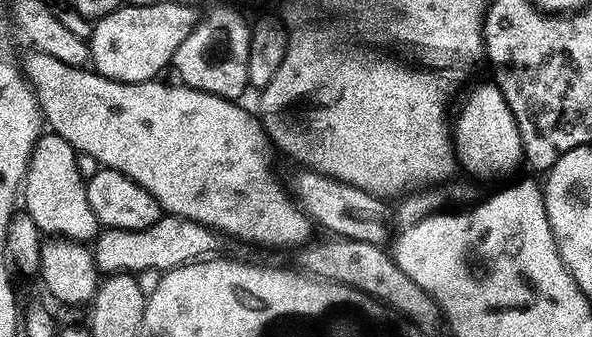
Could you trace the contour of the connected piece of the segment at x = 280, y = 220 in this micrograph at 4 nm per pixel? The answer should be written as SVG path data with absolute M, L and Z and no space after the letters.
M30 49L28 53L29 55L25 59L20 59L19 69L32 88L34 97L37 98L37 106L41 109L44 125L52 133L63 136L63 140L67 140L67 144L71 144L74 150L93 156L104 169L114 170L131 180L135 180L135 184L139 184L139 188L151 192L151 196L155 196L155 200L160 204L166 215L198 222L208 226L211 230L217 231L218 235L225 237L226 234L227 237L234 238L237 242L246 242L249 246L274 246L277 250L285 250L288 246L304 247L310 241L308 238L312 236L313 230L315 231L314 223L305 215L305 211L297 205L297 201L287 189L286 183L284 181L280 182L277 179L276 172L269 167L269 154L265 149L270 149L271 143L266 135L265 127L261 125L261 119L254 111L252 114L251 111L244 110L240 106L242 104L240 101L220 98L202 90L192 90L190 86L184 84L172 86L169 82L161 82L162 80L116 82L110 78L104 78L101 74L85 66L63 64L63 60L55 60L55 56L47 56L35 49Z

